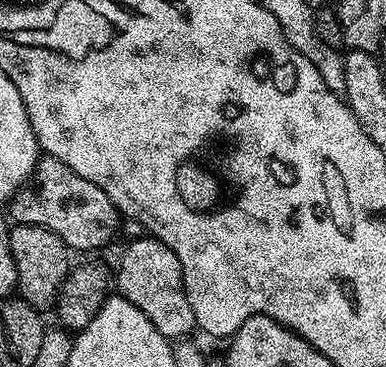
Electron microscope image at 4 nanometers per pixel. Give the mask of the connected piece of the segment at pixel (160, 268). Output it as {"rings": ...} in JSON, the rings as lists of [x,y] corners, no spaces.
{"rings":[[[154,237],[135,239],[123,251],[119,259],[119,271],[114,272],[113,279],[117,284],[118,294],[127,299],[161,333],[168,341],[183,341],[190,331],[196,330],[193,317],[193,305],[189,305],[189,297],[183,291],[183,274],[181,261],[177,261],[177,253],[169,245]]]}

